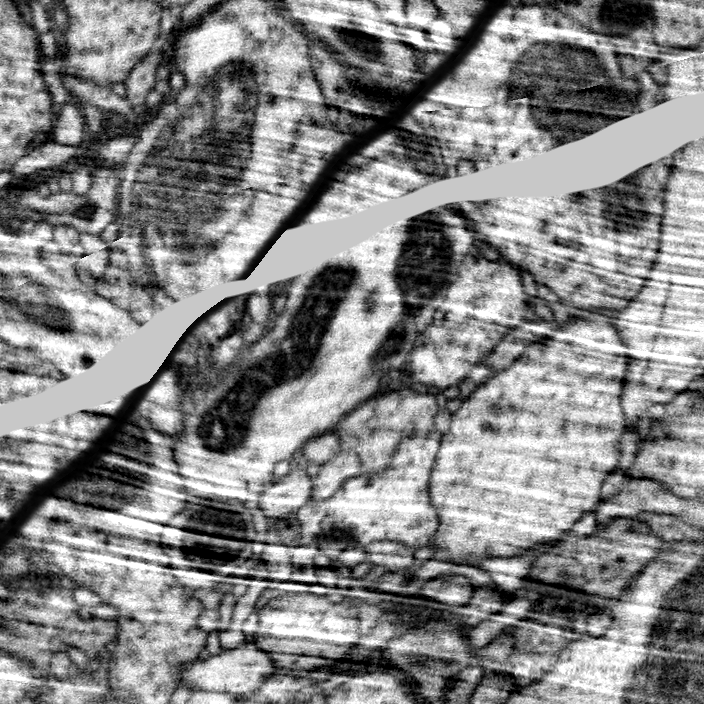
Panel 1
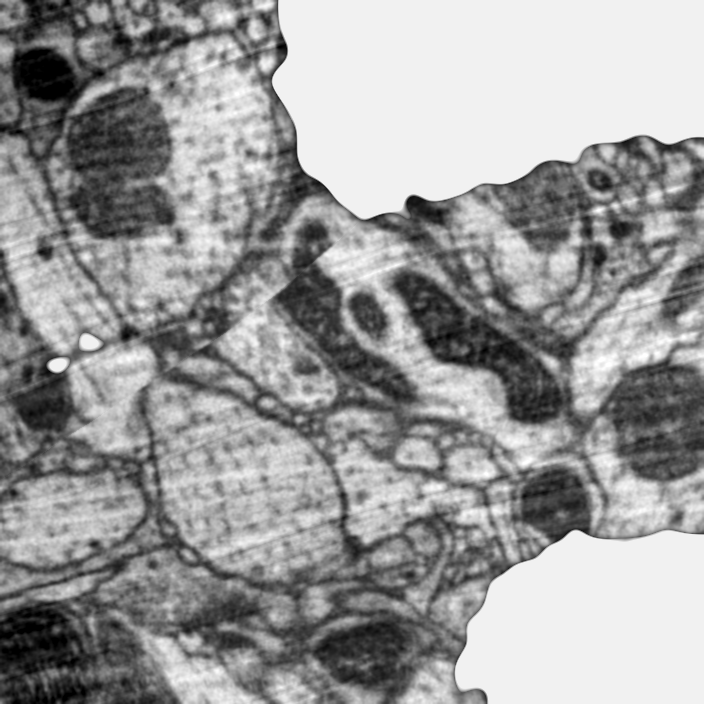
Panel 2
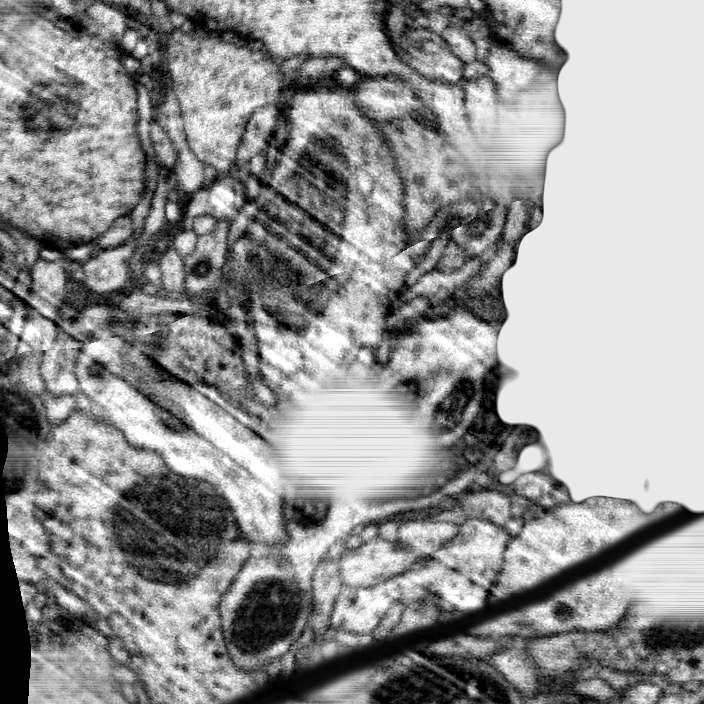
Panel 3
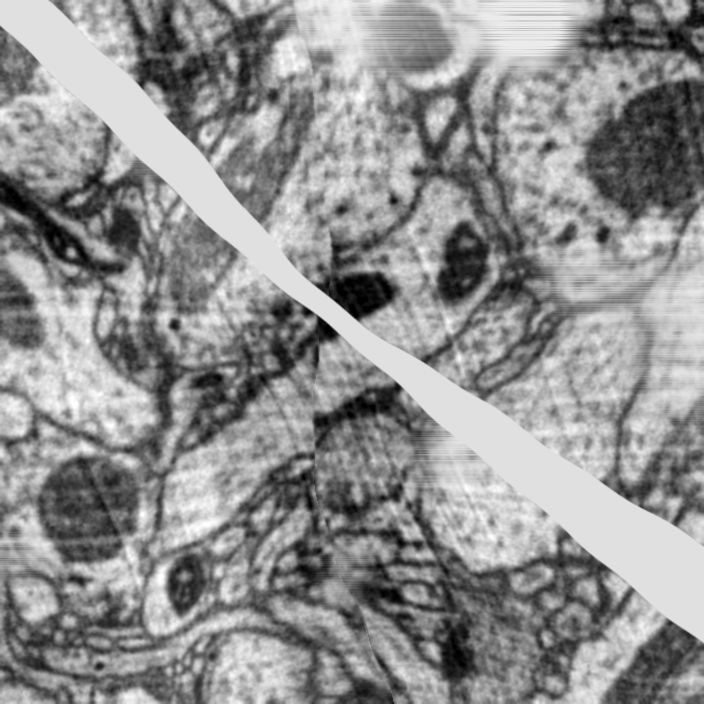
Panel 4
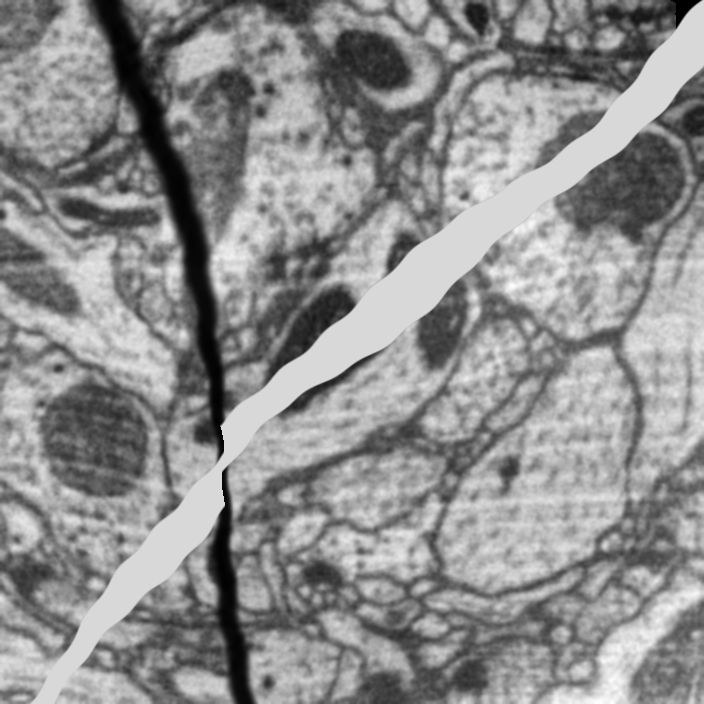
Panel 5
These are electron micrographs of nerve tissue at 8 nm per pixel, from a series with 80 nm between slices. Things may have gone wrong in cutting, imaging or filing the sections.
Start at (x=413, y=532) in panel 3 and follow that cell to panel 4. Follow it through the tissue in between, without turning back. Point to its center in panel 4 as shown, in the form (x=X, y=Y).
(x=293, y=530)

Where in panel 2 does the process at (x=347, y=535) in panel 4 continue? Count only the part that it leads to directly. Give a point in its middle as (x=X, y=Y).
(x=392, y=551)

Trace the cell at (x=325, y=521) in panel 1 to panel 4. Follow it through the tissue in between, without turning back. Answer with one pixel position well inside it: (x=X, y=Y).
(x=398, y=516)

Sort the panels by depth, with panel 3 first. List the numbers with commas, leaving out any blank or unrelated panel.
3, 2, 1, 5, 4

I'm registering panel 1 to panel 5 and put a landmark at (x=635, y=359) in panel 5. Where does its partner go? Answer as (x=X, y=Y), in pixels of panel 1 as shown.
(x=638, y=326)

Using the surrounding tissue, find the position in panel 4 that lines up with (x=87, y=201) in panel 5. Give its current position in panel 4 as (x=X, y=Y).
(x=80, y=239)

